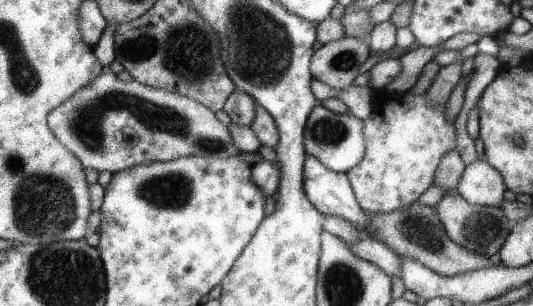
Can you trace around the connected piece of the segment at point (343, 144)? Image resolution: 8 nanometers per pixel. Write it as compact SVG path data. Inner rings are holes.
M319 103L311 110L310 117L306 121L304 130L306 155L312 155L337 173L348 172L363 159L366 150L363 122L349 113L334 112Z

